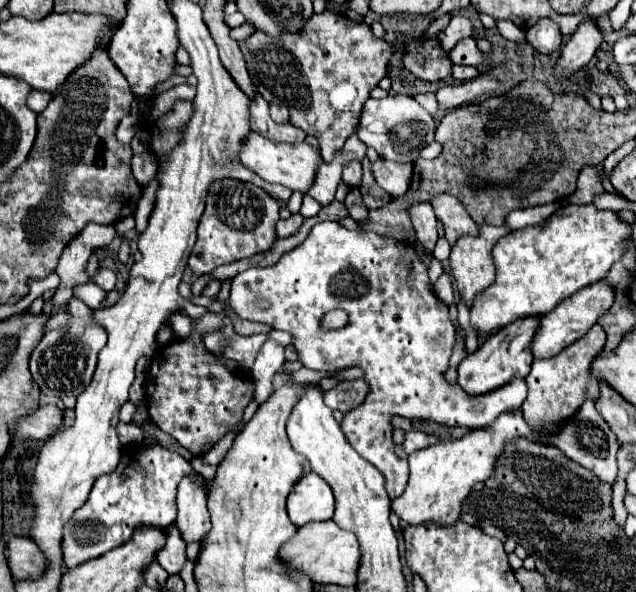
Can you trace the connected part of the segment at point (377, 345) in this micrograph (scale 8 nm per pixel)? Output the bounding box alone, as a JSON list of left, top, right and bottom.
[231,221,527,499]

